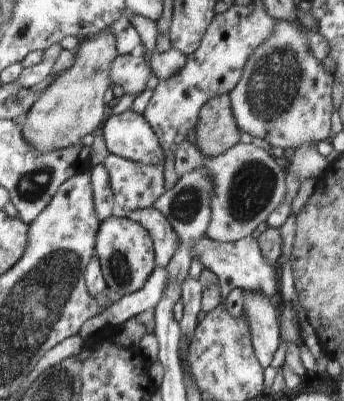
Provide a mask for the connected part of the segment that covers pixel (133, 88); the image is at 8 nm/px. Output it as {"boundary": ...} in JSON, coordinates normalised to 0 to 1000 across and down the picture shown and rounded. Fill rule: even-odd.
{"boundary":[[[340,135],[323,162],[323,207],[355,209],[363,237],[390,247],[413,232],[424,204],[436,197],[439,167],[419,142],[392,142],[384,135]]]}

